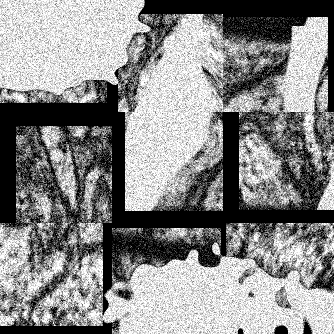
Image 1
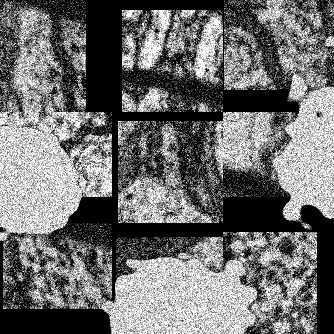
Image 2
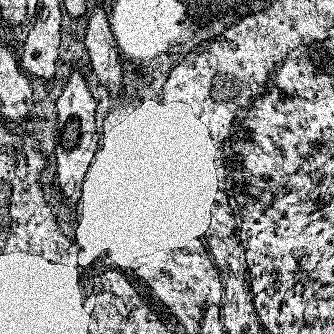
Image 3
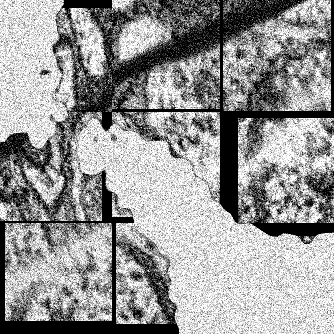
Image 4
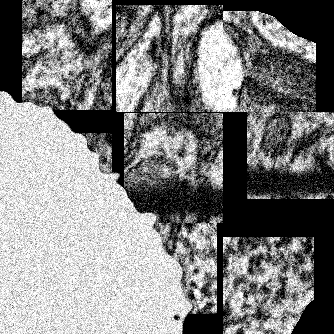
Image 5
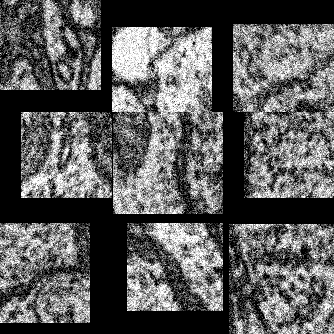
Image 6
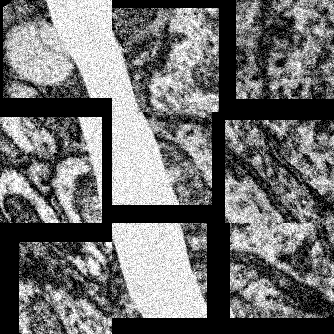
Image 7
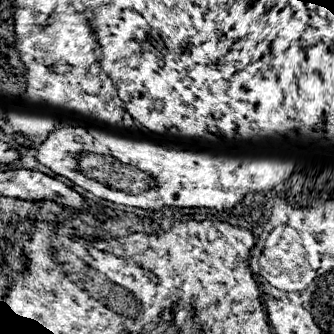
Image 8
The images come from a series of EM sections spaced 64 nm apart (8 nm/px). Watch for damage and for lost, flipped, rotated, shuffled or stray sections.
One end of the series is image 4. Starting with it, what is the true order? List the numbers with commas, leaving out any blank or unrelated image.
4, 7, 3, 5, 2, 6, 8, 1

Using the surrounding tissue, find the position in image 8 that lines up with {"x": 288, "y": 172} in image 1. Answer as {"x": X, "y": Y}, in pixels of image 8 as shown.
{"x": 151, "y": 223}

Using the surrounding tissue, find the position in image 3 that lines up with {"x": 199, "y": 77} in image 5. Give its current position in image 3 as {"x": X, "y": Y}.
{"x": 124, "y": 46}

